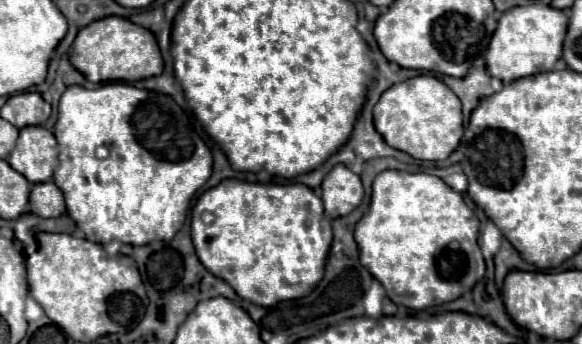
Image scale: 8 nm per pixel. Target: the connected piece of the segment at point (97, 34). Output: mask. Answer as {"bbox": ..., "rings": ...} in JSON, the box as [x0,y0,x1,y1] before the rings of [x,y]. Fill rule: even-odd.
{"bbox":[69,17,163,83],"rings":[[[121,17],[97,19],[89,27],[83,27],[69,49],[69,61],[91,83],[139,81],[161,75],[163,71],[163,57],[155,35],[149,29]]]}

